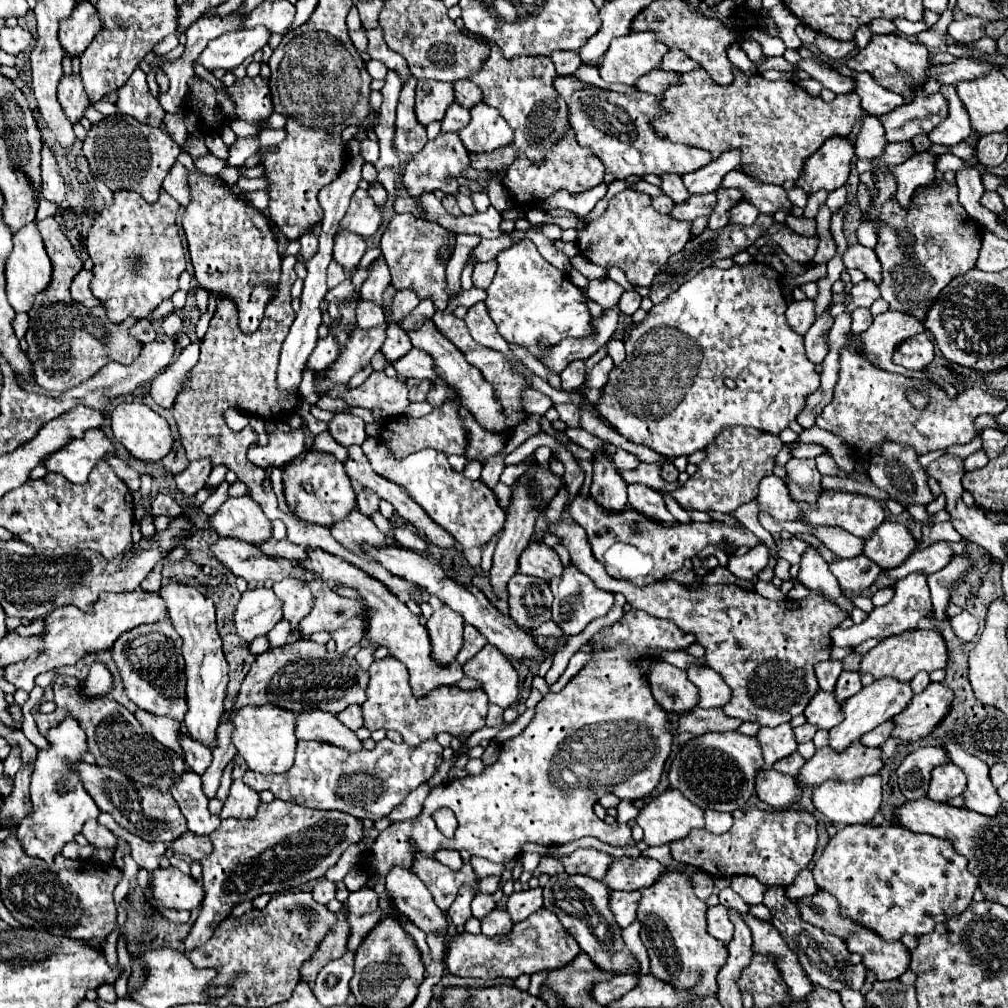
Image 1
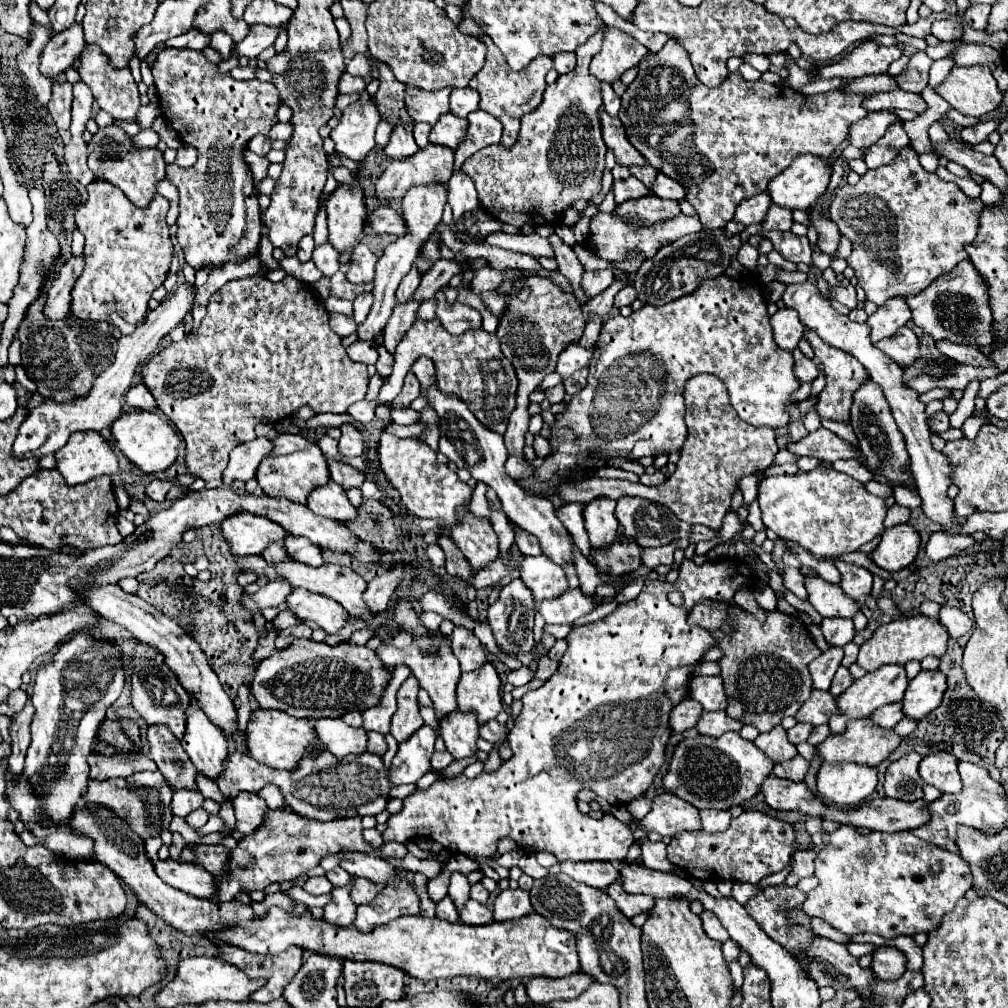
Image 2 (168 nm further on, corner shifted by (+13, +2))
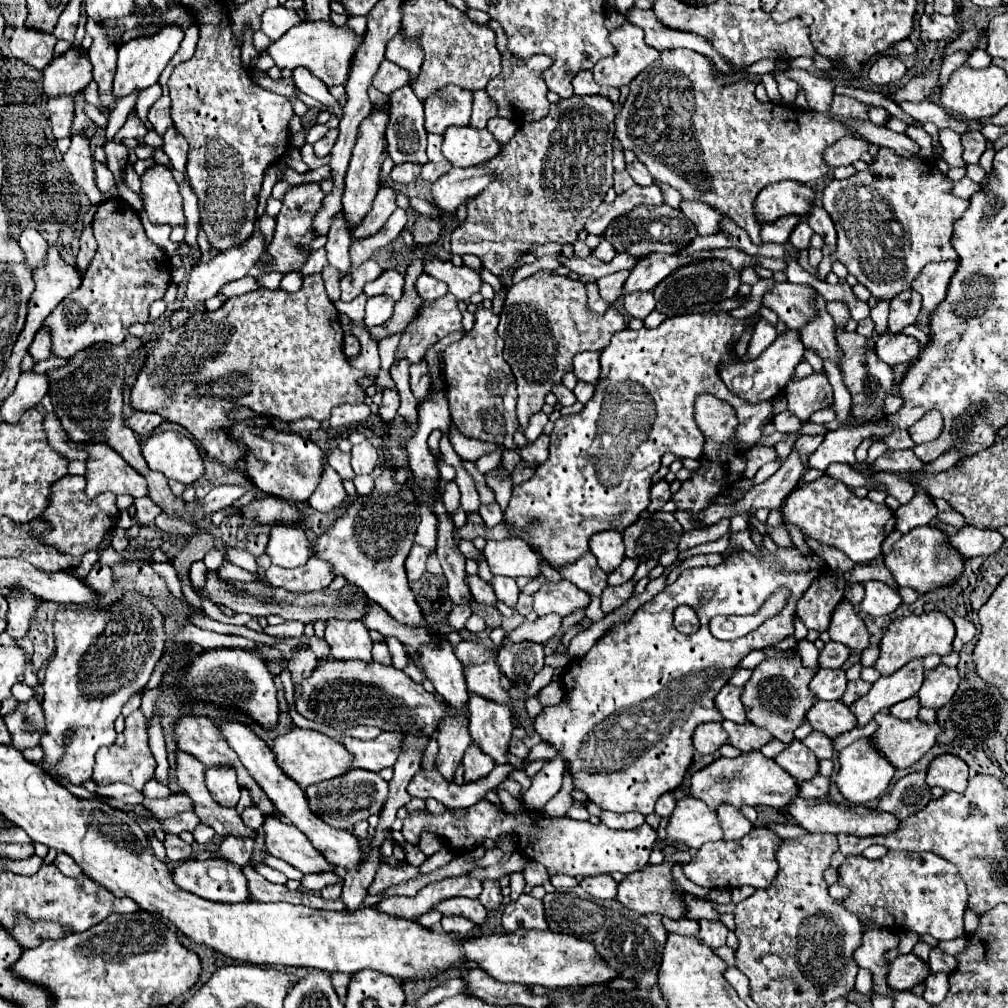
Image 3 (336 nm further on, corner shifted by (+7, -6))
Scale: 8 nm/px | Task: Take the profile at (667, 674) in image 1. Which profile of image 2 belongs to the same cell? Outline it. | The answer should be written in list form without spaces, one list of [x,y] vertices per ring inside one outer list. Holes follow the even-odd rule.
[[[686,697],[674,707],[674,711],[670,711],[670,727],[676,733],[682,733],[684,729],[690,729],[696,725],[700,713],[702,713],[702,705],[698,705],[698,701]]]

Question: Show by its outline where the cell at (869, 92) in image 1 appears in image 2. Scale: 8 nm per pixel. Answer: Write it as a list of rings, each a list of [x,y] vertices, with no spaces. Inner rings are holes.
[[[902,89],[890,91],[890,93],[876,93],[866,97],[866,101],[862,103],[862,107],[866,111],[882,111],[882,109],[910,109],[910,111],[918,111],[922,113],[926,109],[926,103],[920,95],[916,93],[908,93]]]

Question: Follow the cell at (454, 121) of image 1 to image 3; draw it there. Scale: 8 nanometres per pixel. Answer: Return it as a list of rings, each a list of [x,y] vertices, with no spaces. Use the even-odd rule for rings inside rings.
[[[450,127],[444,133],[442,153],[454,167],[472,167],[490,161],[500,153],[502,145],[488,129]]]

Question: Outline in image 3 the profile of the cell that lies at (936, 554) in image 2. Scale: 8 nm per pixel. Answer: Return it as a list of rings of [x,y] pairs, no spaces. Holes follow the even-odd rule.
[[[962,527],[952,539],[952,547],[960,551],[966,559],[978,555],[992,555],[996,553],[1006,539],[994,529],[980,529],[980,527]]]

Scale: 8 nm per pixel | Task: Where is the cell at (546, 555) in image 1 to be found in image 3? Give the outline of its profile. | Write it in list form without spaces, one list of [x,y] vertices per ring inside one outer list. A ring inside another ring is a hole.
[[[562,581],[558,585],[542,585],[538,593],[534,593],[534,611],[538,617],[556,613],[560,617],[568,617],[578,609],[586,609],[590,605],[590,595],[582,589],[576,589],[570,581]]]

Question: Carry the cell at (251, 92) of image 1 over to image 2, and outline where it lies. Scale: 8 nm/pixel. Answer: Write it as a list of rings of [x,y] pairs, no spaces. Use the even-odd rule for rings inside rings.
[[[174,47],[164,49],[156,55],[152,75],[160,97],[160,109],[164,111],[162,115],[176,129],[184,143],[190,143],[198,149],[198,161],[194,167],[181,168],[175,163],[166,165],[166,177],[180,191],[176,237],[184,251],[186,263],[194,267],[194,271],[200,271],[202,267],[222,267],[226,263],[236,263],[254,255],[262,237],[262,217],[252,175],[248,173],[248,167],[242,161],[242,151],[254,135],[268,135],[270,127],[278,121],[276,109],[280,105],[280,99],[276,87],[258,79],[234,81],[228,73],[220,75],[216,71],[216,65],[206,61],[206,57],[200,51]]]

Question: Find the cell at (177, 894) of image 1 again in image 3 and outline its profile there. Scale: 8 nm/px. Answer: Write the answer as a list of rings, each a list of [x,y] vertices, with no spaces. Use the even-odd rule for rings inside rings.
[[[212,857],[204,861],[198,859],[182,861],[174,869],[174,883],[180,889],[210,901],[222,901],[222,903],[248,901],[248,885],[242,867],[222,857]],[[212,869],[216,869],[216,877]]]

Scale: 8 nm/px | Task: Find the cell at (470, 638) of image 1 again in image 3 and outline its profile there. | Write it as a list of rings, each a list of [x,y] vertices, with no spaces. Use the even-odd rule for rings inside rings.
[[[484,663],[484,665],[472,665],[468,669],[464,669],[466,673],[466,683],[468,689],[484,699],[490,699],[494,703],[500,705],[508,705],[512,711],[512,719],[514,719],[514,727],[522,727],[522,723],[516,719],[516,711],[512,707],[512,699],[510,695],[502,689],[500,685],[500,671],[494,663]]]

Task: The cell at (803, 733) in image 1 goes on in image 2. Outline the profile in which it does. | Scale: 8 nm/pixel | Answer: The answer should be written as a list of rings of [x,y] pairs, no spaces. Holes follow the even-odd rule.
[[[796,723],[792,729],[788,729],[788,741],[790,743],[802,743],[802,741],[806,741],[808,739],[808,735],[810,735],[810,731],[812,731],[814,727],[810,725],[810,723]]]

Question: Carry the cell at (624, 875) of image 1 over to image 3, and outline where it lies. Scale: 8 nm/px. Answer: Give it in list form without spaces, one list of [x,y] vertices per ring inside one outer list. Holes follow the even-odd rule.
[[[688,895],[688,897],[686,897],[686,903],[688,903],[688,917],[700,917],[700,919],[718,921],[718,911],[714,909],[716,903],[696,899],[694,895]]]

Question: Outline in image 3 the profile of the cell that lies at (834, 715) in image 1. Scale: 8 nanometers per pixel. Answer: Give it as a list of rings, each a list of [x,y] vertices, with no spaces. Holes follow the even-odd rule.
[[[816,701],[806,713],[806,719],[816,731],[828,735],[830,739],[836,739],[856,727],[854,713],[850,713],[850,707],[842,701]]]

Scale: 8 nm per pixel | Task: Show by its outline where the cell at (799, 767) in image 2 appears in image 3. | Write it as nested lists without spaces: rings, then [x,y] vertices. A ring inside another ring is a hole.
[[[816,775],[810,781],[802,781],[800,783],[800,795],[806,799],[824,799],[830,791],[830,779]]]

